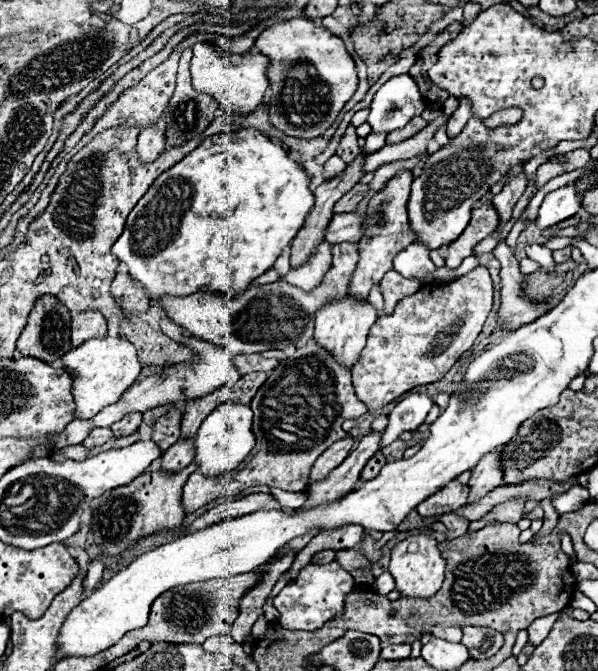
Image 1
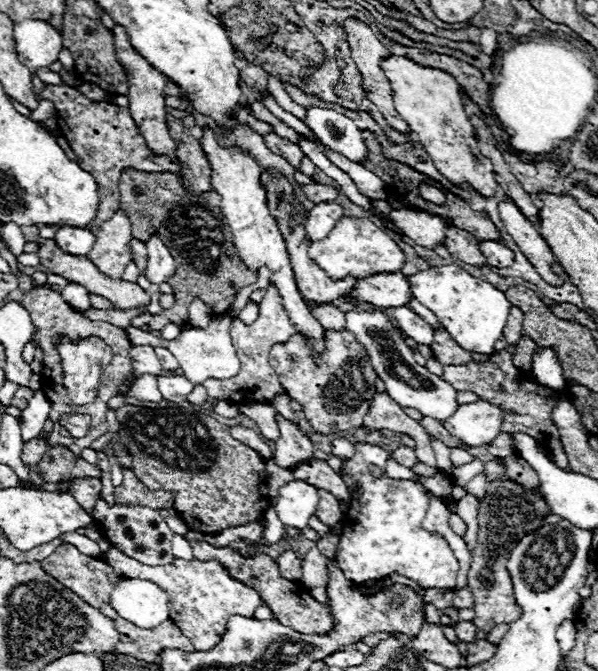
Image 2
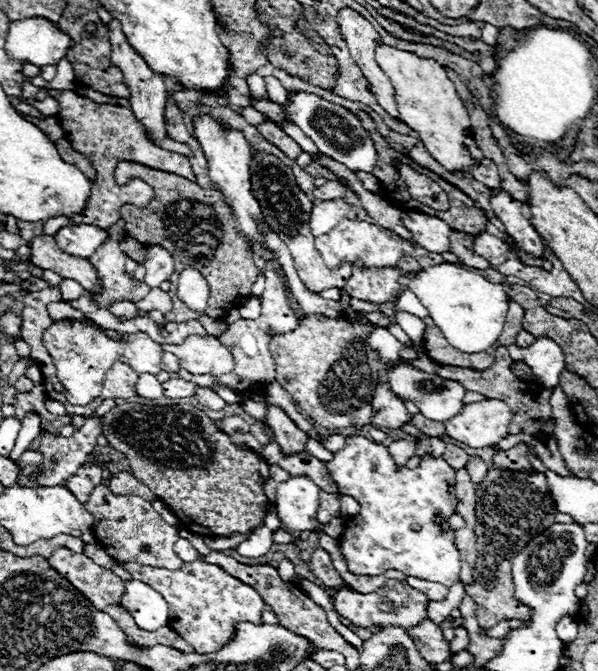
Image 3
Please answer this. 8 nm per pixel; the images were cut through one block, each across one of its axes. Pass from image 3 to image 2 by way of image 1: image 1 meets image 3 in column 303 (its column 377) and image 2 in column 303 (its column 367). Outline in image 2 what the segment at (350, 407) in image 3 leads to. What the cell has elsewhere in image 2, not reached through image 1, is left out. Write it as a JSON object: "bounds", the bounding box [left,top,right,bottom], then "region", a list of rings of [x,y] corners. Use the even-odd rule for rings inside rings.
{"bounds":[270,330,378,434],"region":[[[326,330],[326,352],[318,364],[312,350],[302,342],[302,336],[294,334],[288,342],[276,344],[270,350],[270,366],[278,372],[286,392],[304,406],[304,416],[316,434],[334,434],[358,428],[368,414],[374,398],[374,392],[370,390],[374,390],[378,376],[370,368],[364,348],[348,330]]]}

